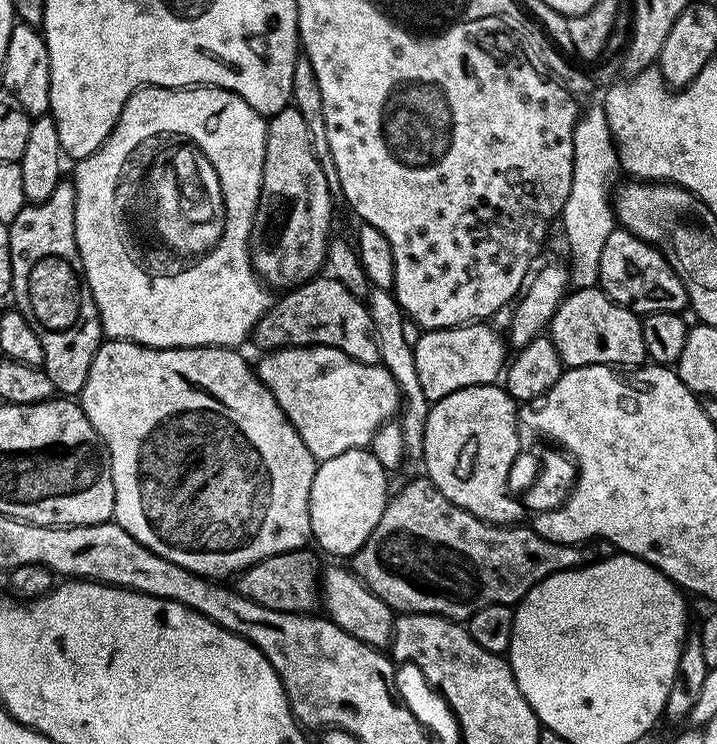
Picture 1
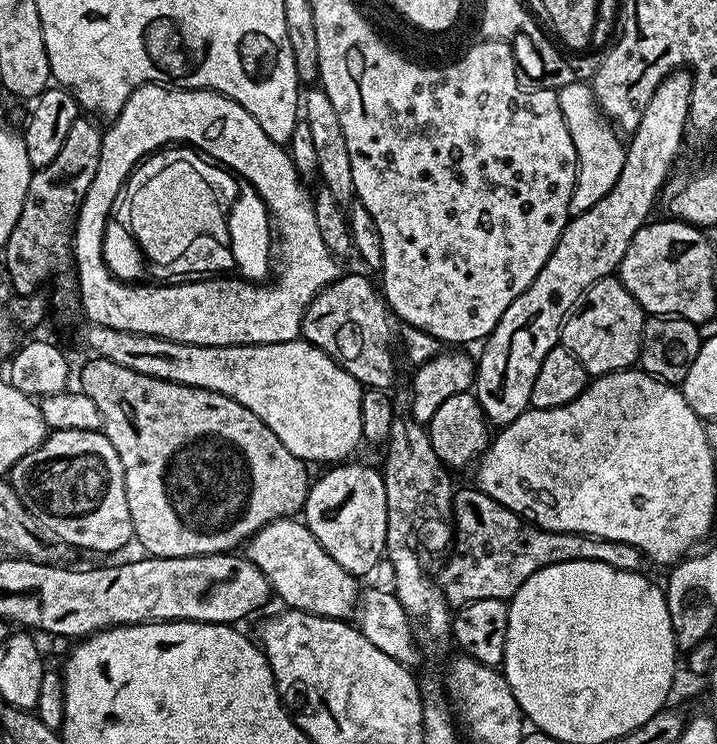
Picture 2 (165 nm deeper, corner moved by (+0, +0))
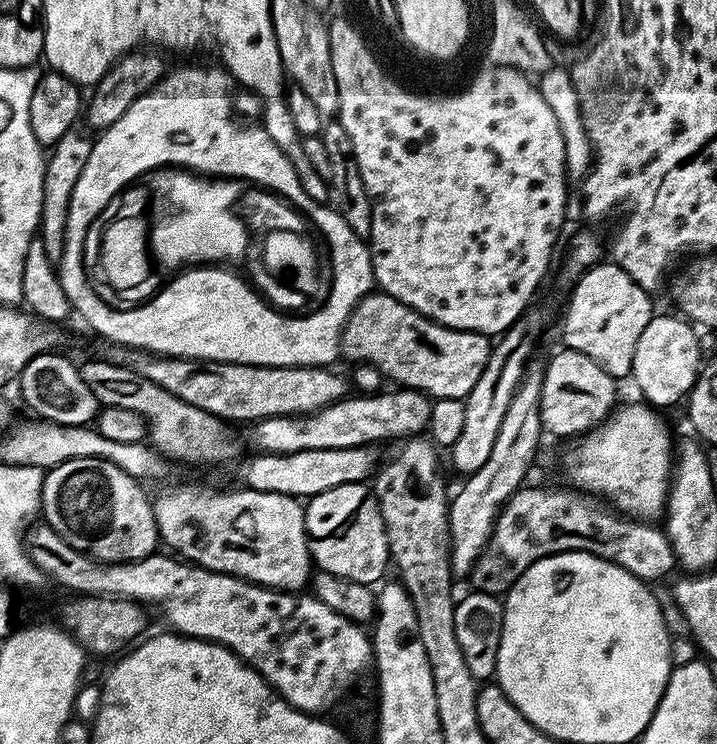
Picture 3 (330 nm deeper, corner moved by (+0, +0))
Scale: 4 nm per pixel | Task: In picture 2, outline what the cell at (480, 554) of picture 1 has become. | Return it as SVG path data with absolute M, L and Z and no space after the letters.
M475 486L455 489L452 514L455 520L454 539L450 547L452 557L444 568L442 587L446 602L453 609L464 608L470 602L478 602L482 598L509 601L518 586L530 578L530 574L558 562L593 560L606 562L627 572L641 571L645 567L643 564L646 564L644 553L629 544L537 528L518 514L506 510L506 506Z

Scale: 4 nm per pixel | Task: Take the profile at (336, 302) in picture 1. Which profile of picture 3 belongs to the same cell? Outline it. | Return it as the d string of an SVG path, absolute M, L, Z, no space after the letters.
M373 290L357 304L350 314L346 326L340 335L340 356L352 360L353 365L373 364L378 366L385 381L396 386L415 388L416 391L429 397L441 400L454 398L465 401L474 386L478 386L478 378L482 378L482 370L490 362L490 354L494 347L493 341L480 332L458 330L450 326L442 326L422 314L418 314L410 306L398 302L383 290Z

